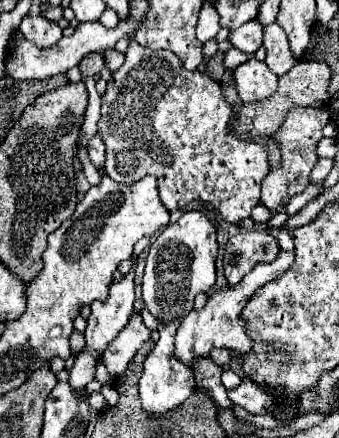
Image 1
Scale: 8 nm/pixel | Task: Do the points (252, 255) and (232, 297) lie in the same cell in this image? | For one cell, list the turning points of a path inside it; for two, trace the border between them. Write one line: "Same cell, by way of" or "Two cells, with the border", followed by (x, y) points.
Two cells, with the border (230, 287), (237, 286), (248, 273), (251, 273), (251, 270), (257, 264), (273, 262), (282, 251)

